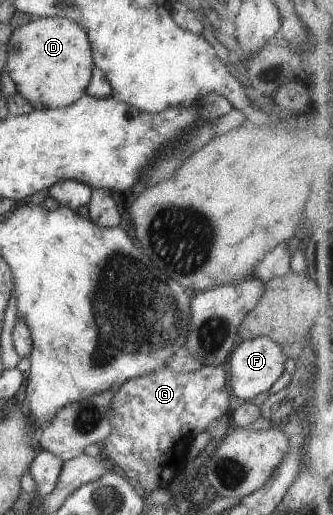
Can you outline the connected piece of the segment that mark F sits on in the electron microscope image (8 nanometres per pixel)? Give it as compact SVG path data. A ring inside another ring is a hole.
M268 337L239 340L228 355L228 387L234 403L250 401L258 394L269 390L284 370L287 356L282 354L281 346Z

